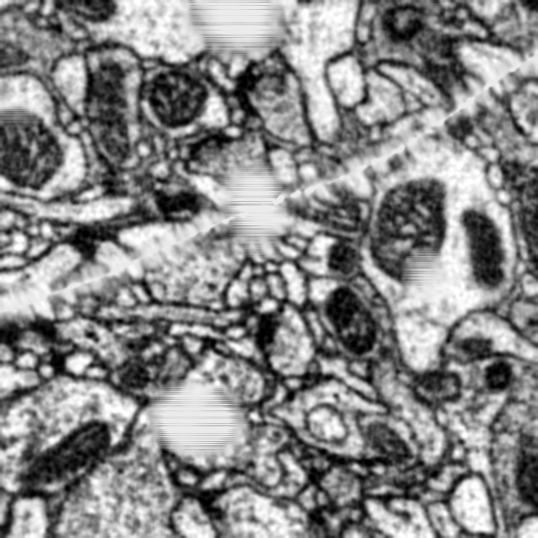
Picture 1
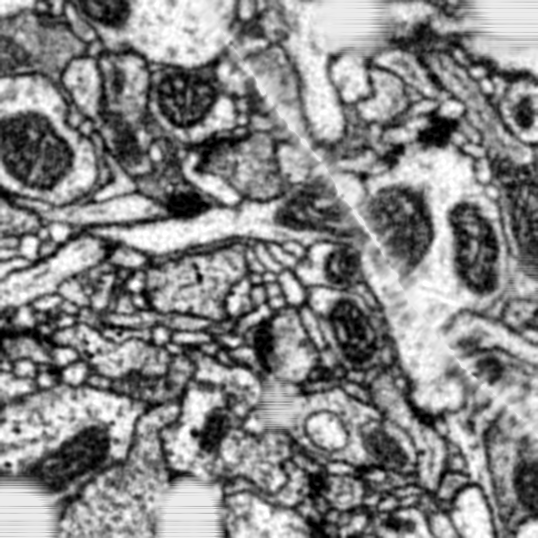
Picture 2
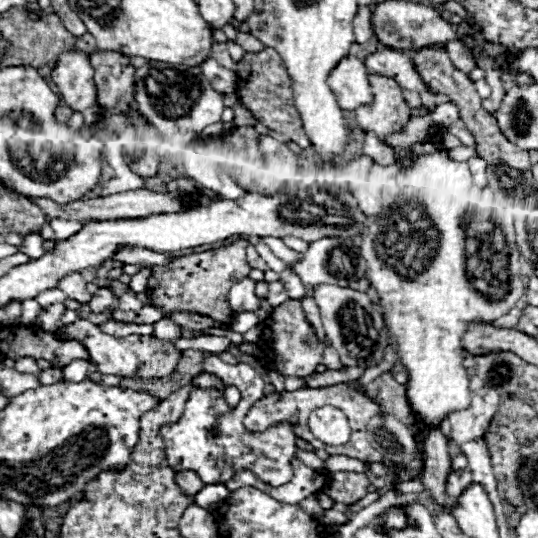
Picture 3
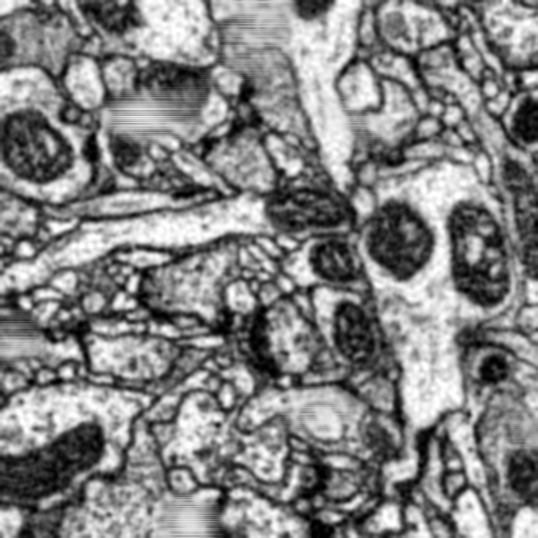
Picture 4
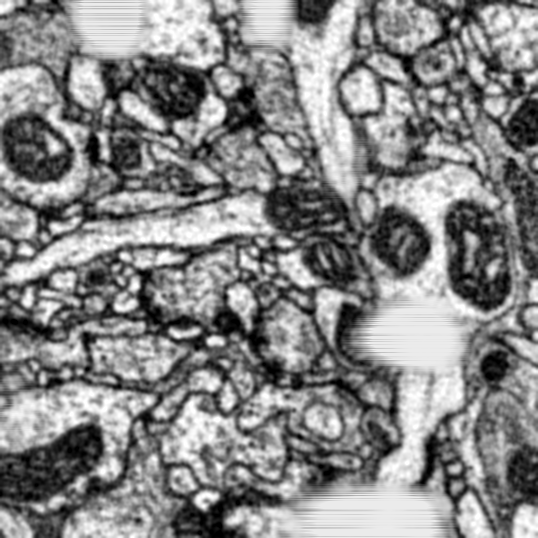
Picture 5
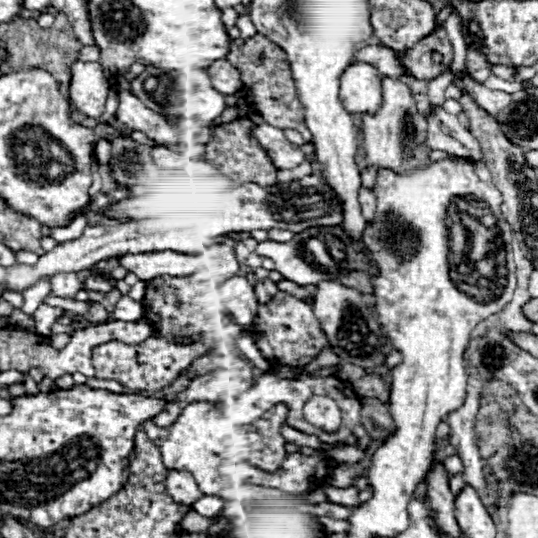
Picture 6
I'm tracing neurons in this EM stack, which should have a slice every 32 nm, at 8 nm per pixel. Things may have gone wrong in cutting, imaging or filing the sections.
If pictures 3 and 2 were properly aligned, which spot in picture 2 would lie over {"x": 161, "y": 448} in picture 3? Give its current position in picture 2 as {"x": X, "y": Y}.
{"x": 158, "y": 452}

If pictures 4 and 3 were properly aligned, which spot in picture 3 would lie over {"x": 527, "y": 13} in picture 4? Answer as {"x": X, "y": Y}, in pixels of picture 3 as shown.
{"x": 520, "y": 12}

